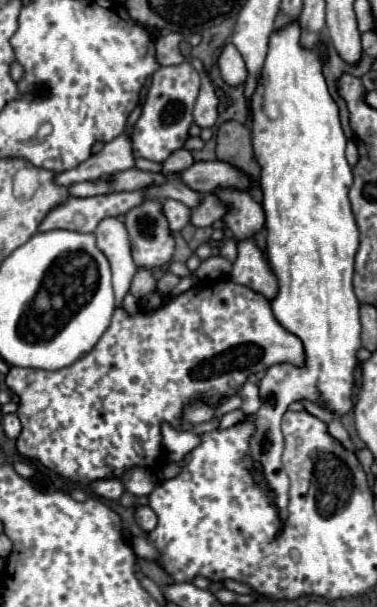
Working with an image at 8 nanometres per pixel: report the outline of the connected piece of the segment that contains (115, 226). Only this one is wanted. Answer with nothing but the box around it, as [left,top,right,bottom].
[93,217,137,307]

